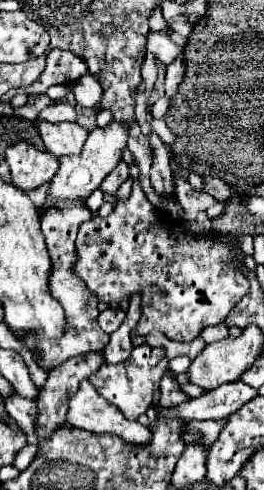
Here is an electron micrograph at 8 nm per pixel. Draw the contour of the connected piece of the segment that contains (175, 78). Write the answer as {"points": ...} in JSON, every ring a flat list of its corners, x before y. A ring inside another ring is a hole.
{"points":[[177,57,177,61,173,61,171,65,167,65,167,75,165,75,165,95,169,97,171,103,173,103,175,95,179,93,179,83,183,81,183,73,185,73,183,57]]}

